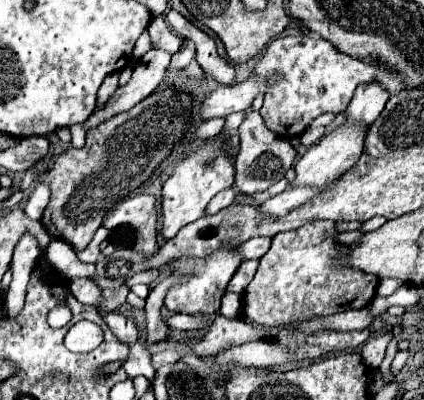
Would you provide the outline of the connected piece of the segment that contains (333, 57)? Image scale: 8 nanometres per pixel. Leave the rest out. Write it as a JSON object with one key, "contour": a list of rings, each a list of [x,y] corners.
{"contour":[[[298,34],[272,40],[266,46],[262,58],[256,62],[254,74],[262,78],[275,72],[282,73],[282,78],[274,86],[268,86],[260,114],[266,128],[280,138],[300,136],[310,126],[310,122],[324,112],[344,112],[348,102],[352,100],[354,90],[360,84],[384,84],[384,90],[388,94],[400,92],[404,88],[404,78],[396,70],[386,68],[376,58],[362,60],[342,54],[328,40],[316,34]]]}

